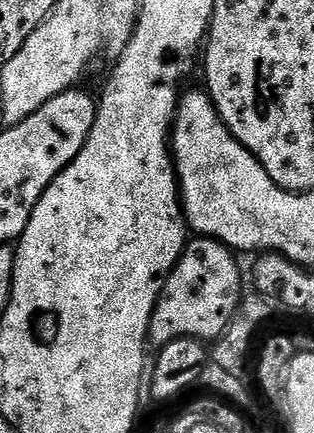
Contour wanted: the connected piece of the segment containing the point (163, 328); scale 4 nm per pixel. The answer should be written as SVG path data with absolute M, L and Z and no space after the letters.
M196 236L188 240L179 262L167 274L155 304L147 332L150 344L162 347L178 337L192 337L204 343L218 341L245 296L243 273L239 270L238 259L230 247L222 245L213 237Z

